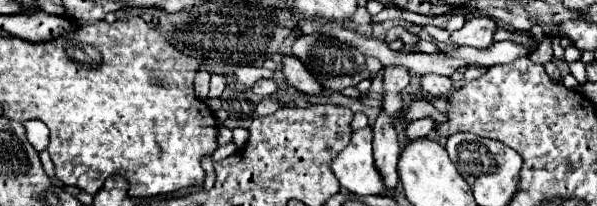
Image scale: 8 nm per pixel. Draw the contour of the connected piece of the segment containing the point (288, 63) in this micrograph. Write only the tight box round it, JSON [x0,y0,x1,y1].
[283,57,323,95]

